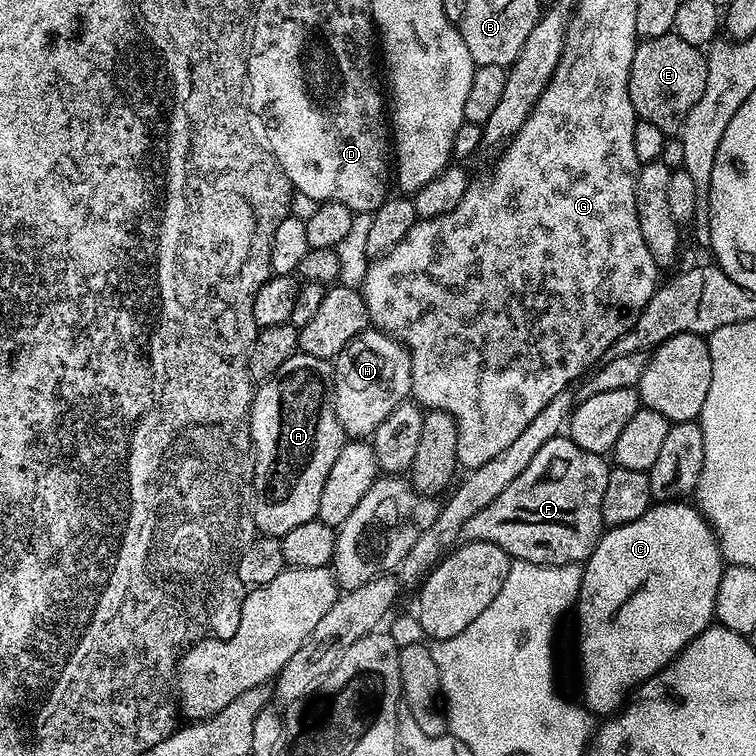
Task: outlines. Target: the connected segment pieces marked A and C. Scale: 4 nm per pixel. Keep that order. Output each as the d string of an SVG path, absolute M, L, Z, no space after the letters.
M297 350L269 380L263 381L253 391L252 409L248 412L248 433L252 435L252 517L256 523L257 533L265 536L281 537L290 534L297 526L302 526L302 522L310 522L316 519L318 514L318 498L322 498L322 486L326 486L326 474L330 474L330 466L334 466L334 461L346 443L346 437L338 418L332 409L332 364L322 358L314 358L310 354Z
M688 502L653 503L652 507L646 510L646 514L642 514L642 518L638 518L634 522L626 522L617 528L609 527L596 543L595 550L588 555L587 560L583 561L584 573L580 583L580 592L576 595L574 605L576 648L580 651L580 692L584 695L582 703L589 712L597 717L608 718L619 712L640 685L645 684L651 676L658 675L691 640L698 638L698 634L702 634L702 630L706 630L713 623L716 614L718 582L724 573L726 561L720 554L720 544L717 542L715 534L712 533L712 527L701 514L699 507L689 504Z

